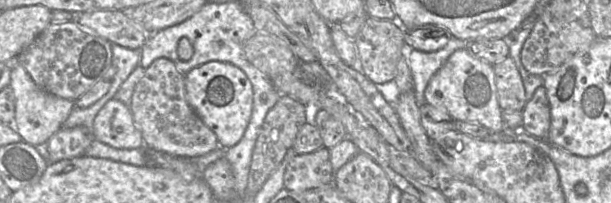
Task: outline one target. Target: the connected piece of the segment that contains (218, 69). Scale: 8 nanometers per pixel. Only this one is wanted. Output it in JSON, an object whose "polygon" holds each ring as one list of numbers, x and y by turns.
{"polygon":[[210,61,185,75,186,100,203,123,215,134,223,149,236,145,244,135,253,108,253,89,246,74,225,62]]}

